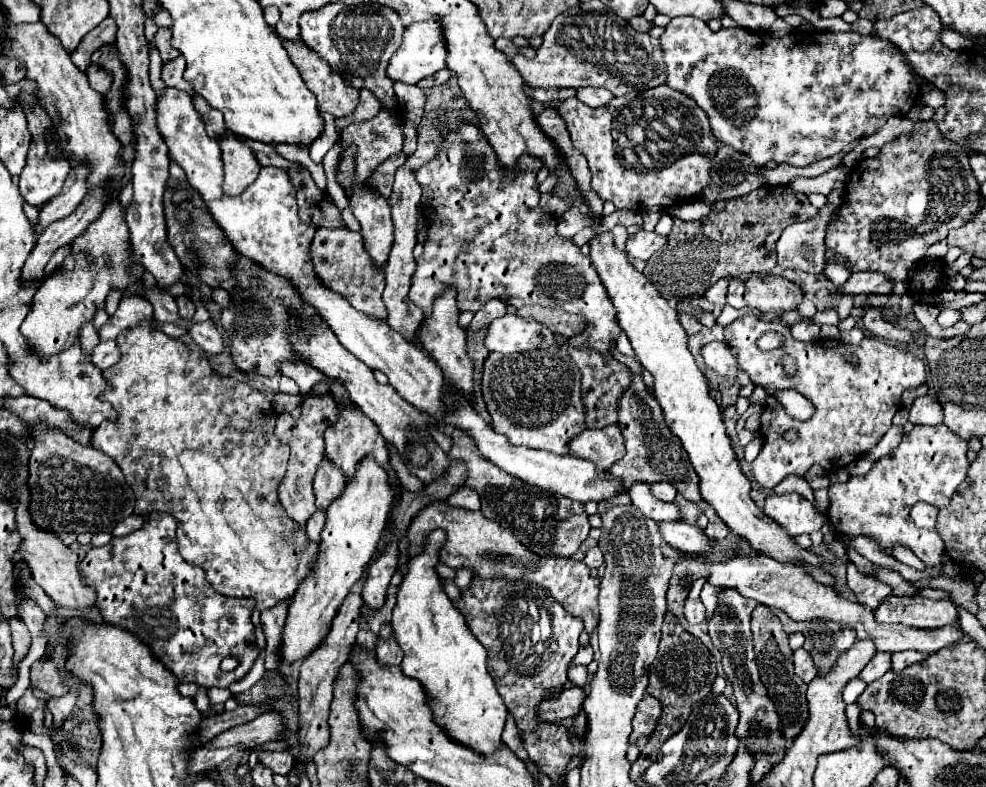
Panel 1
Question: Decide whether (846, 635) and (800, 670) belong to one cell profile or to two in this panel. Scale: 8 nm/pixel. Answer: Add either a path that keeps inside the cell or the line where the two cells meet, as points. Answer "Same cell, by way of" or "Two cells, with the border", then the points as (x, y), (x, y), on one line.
Two cells, with the border (803, 647), (813, 657), (815, 666), (818, 670), (818, 675)

